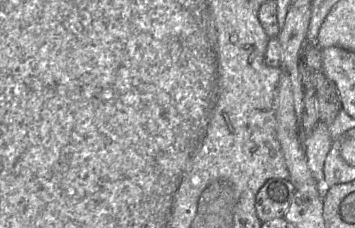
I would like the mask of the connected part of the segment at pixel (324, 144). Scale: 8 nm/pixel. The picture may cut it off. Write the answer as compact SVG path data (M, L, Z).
M319 122L309 135L303 135L303 145L308 165L320 185L322 195L330 188L325 182L324 165L332 143L328 126L323 122Z

